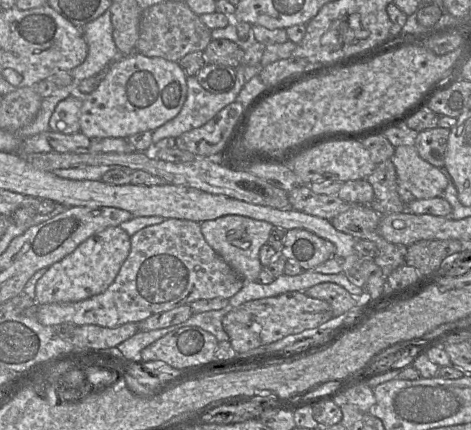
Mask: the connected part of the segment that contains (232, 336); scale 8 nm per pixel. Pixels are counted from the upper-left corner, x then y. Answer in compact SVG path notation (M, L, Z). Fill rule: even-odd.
M291 291L273 297L251 300L231 309L222 319L224 331L236 354L245 353L292 334L314 329L334 318L324 300L309 297L305 291Z

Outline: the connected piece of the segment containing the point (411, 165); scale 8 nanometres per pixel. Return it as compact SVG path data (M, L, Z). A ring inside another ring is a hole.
M413 145L395 148L391 158L399 187L409 191L417 200L443 195L448 181L441 170L423 160Z

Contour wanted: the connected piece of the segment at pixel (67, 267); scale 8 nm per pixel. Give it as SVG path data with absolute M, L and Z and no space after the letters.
M108 227L86 239L72 253L52 264L36 284L38 304L79 302L103 293L115 280L130 252L130 236L120 227Z

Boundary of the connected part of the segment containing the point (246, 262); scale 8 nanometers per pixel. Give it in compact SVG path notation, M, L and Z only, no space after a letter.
M226 215L215 220L200 223L201 232L209 246L244 280L256 281L262 265L259 252L268 241L273 225L260 220Z

